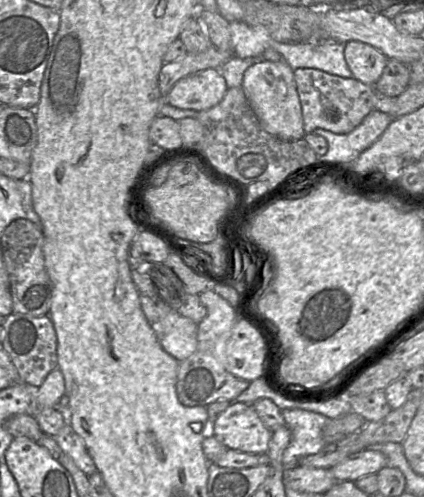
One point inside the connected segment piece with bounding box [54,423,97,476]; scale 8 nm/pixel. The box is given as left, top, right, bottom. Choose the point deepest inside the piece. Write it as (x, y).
(70, 442)

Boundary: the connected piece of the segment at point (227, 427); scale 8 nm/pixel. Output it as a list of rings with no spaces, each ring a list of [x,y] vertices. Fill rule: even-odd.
[[[237,400],[217,417],[209,431],[227,448],[250,454],[266,453],[271,433],[252,404]]]

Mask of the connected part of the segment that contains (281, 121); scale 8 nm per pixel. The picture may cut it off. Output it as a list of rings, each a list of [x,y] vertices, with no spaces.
[[[260,61],[244,73],[241,87],[261,127],[271,135],[287,141],[304,138],[302,108],[294,79],[294,70],[282,61]]]

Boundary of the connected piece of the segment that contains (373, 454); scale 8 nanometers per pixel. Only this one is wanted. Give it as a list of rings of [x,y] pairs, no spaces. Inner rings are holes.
[[[363,449],[353,453],[330,468],[336,481],[356,481],[359,478],[376,474],[386,466],[386,457],[378,450]]]

